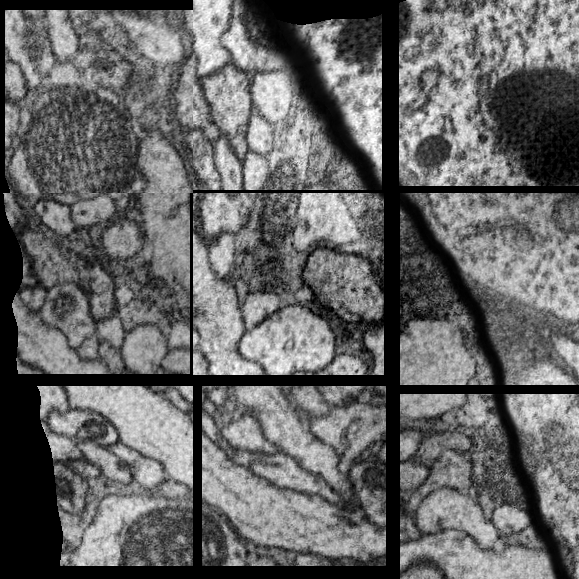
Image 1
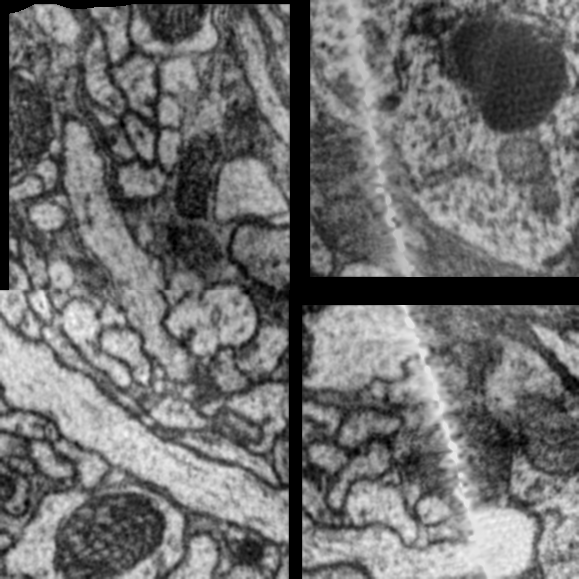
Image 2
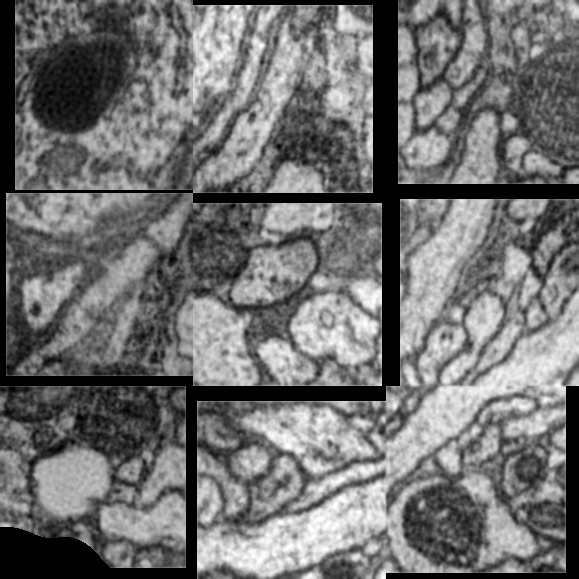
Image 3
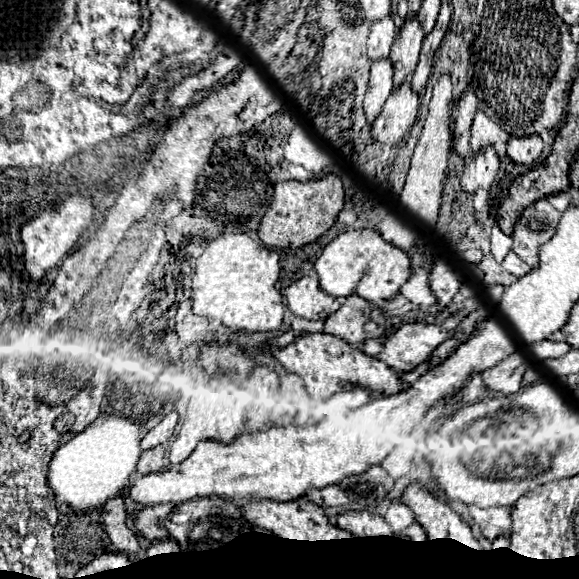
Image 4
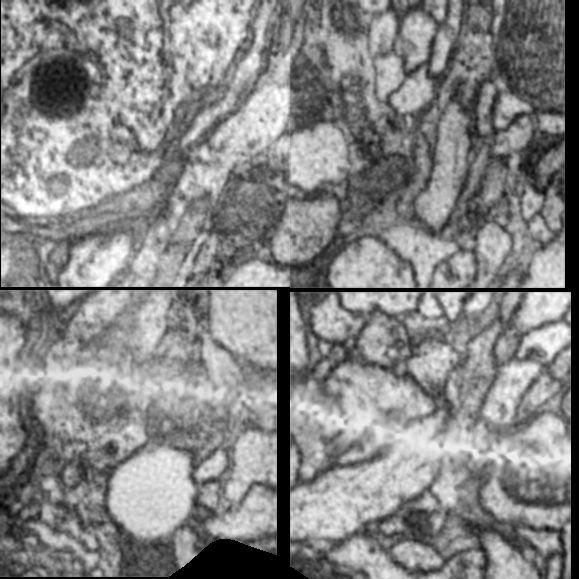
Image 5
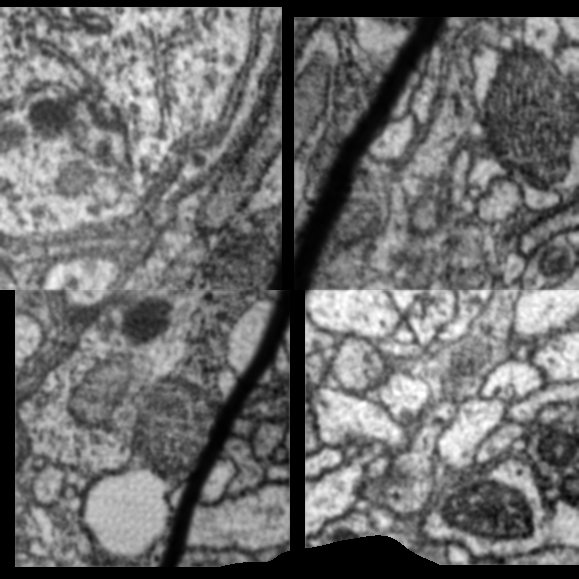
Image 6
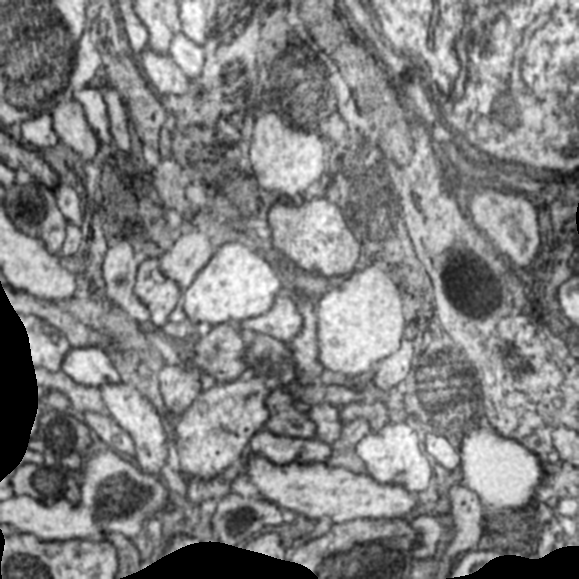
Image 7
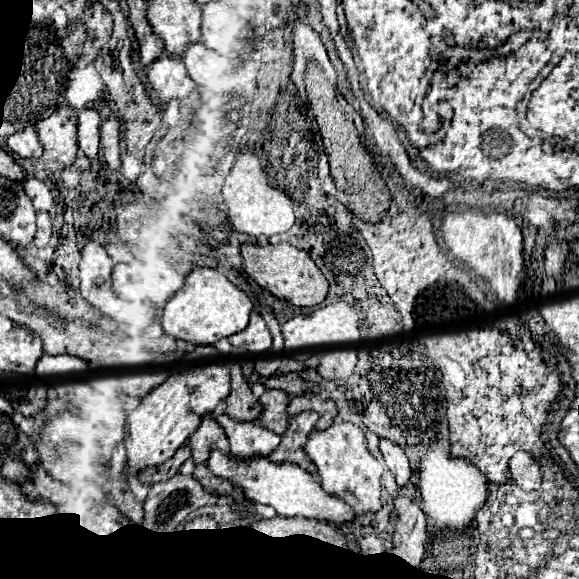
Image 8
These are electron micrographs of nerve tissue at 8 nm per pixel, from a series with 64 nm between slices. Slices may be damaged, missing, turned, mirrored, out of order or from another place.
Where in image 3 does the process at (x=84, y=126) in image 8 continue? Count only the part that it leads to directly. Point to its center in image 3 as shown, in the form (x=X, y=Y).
(x=536, y=163)

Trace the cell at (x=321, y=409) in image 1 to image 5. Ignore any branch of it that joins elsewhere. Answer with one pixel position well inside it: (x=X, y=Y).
(x=385, y=341)

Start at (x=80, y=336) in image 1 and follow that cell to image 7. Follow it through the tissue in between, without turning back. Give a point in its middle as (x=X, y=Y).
(x=33, y=209)

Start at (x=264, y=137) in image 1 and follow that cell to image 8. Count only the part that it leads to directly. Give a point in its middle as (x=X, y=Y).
(x=215, y=14)

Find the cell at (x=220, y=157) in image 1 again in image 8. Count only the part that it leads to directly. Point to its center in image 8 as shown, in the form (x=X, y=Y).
(x=175, y=12)

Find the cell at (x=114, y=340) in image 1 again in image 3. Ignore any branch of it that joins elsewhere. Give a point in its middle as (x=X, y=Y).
(x=532, y=286)

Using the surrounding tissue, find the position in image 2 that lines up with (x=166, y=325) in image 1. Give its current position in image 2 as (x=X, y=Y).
(x=96, y=304)

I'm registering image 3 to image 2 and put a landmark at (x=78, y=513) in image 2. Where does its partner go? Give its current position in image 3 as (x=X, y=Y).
(x=466, y=494)

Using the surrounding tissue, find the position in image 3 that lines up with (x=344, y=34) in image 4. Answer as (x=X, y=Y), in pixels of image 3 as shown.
(x=344, y=78)

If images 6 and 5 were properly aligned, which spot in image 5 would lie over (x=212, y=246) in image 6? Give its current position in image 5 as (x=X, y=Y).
(x=216, y=193)

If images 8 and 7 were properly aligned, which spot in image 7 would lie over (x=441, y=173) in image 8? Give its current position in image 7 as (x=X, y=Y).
(x=456, y=126)

